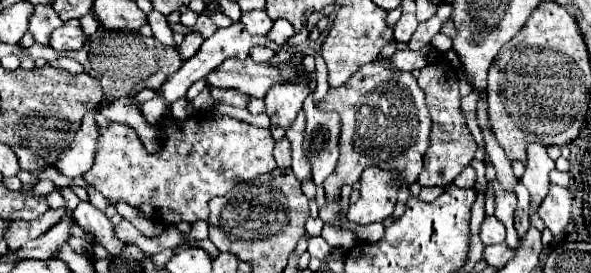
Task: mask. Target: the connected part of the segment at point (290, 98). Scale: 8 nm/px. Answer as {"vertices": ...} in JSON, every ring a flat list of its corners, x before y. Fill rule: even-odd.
{"vertices":[[308,85,272,87,272,91,268,91,268,95,264,97,266,113,272,125,288,129,296,121,296,115,302,109,302,101,306,99,308,93,310,93]]}

